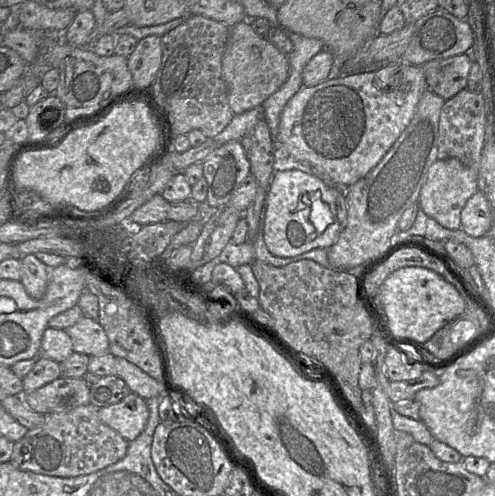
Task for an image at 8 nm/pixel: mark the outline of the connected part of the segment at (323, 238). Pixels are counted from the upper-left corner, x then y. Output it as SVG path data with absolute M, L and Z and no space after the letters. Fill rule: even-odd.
M295 168L276 171L265 200L264 241L269 252L290 258L315 248L330 248L341 232L336 197L337 190L312 173Z

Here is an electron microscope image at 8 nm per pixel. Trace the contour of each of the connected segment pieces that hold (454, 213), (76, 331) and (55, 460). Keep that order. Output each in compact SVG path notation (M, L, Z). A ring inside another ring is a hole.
M438 159L428 170L418 200L419 208L444 228L461 228L461 212L470 197L478 191L478 174L458 159Z
M83 315L65 331L70 336L74 352L89 357L110 353L108 337L97 320Z
M93 404L44 416L41 426L29 429L23 438L14 443L10 462L21 470L49 476L77 477L114 464L127 452L129 442L101 421L99 407Z

